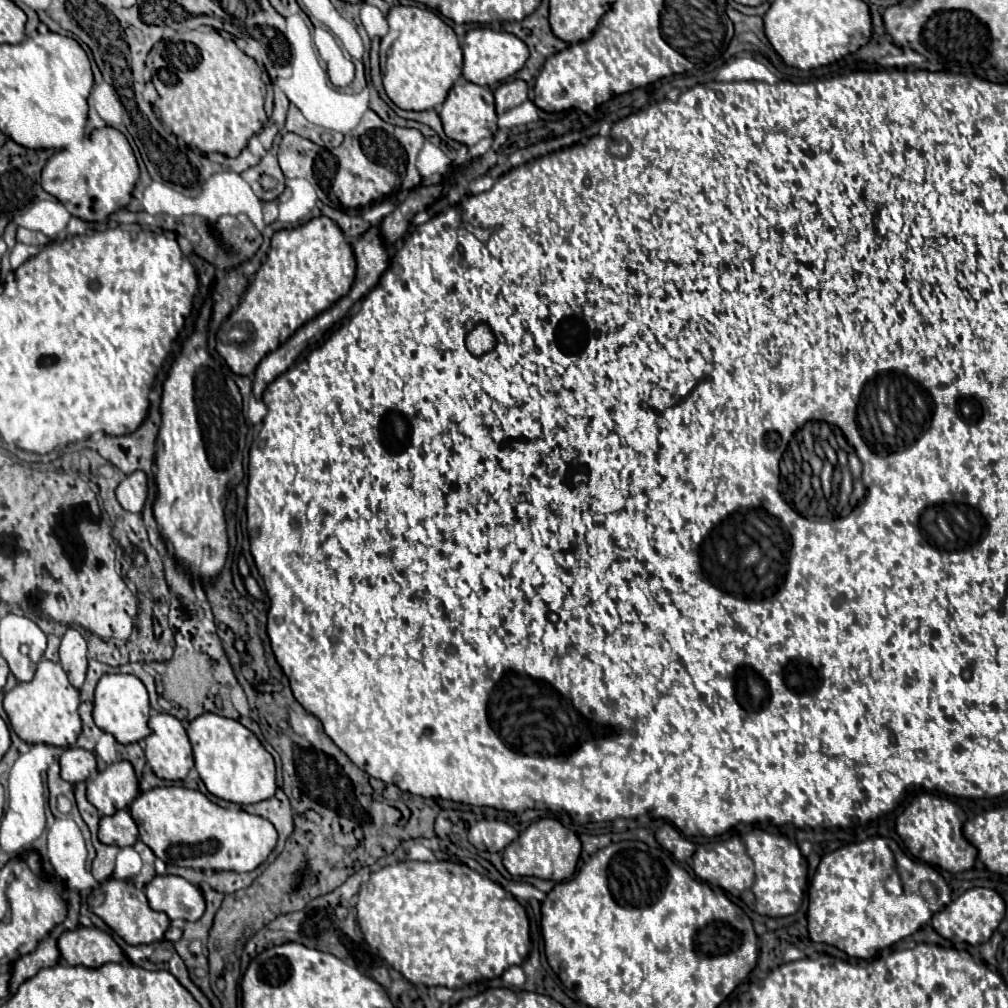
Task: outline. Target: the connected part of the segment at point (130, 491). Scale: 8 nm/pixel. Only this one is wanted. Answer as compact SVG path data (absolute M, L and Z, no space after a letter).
M140 470L128 474L116 488L116 500L128 512L142 512L146 498L148 498L148 482L146 474L142 474Z

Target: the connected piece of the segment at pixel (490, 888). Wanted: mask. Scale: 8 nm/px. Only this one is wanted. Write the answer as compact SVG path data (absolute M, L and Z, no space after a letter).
M404 860L404 862L396 862L390 866L384 866L378 872L372 872L368 882L364 882L360 886L358 892L358 902L356 902L356 912L358 912L358 924L360 930L364 934L364 940L368 942L370 948L376 948L380 952L380 956L396 970L402 972L402 976L406 980L410 980L412 984L424 984L424 986L446 986L446 988L462 988L470 982L482 980L482 978L498 978L502 976L502 972L510 966L522 964L522 960L526 958L526 954L530 951L530 935L529 920L526 916L526 910L512 898L506 894L506 890L492 882L490 878L470 870L466 864L456 864L456 862L446 862L446 860L436 860L436 862L412 862L412 860Z

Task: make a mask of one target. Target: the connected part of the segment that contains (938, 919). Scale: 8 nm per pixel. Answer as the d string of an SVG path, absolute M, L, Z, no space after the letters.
M970 888L960 898L956 898L952 904L932 917L932 926L935 931L954 943L970 945L984 944L990 940L992 932L998 928L1000 920L1004 918L1004 902L998 896L998 892L990 888Z

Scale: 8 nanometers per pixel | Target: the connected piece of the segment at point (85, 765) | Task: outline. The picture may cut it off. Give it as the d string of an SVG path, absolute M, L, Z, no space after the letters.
M70 746L62 752L60 756L60 776L74 784L74 782L84 782L90 774L94 774L96 768L96 758L94 752Z

